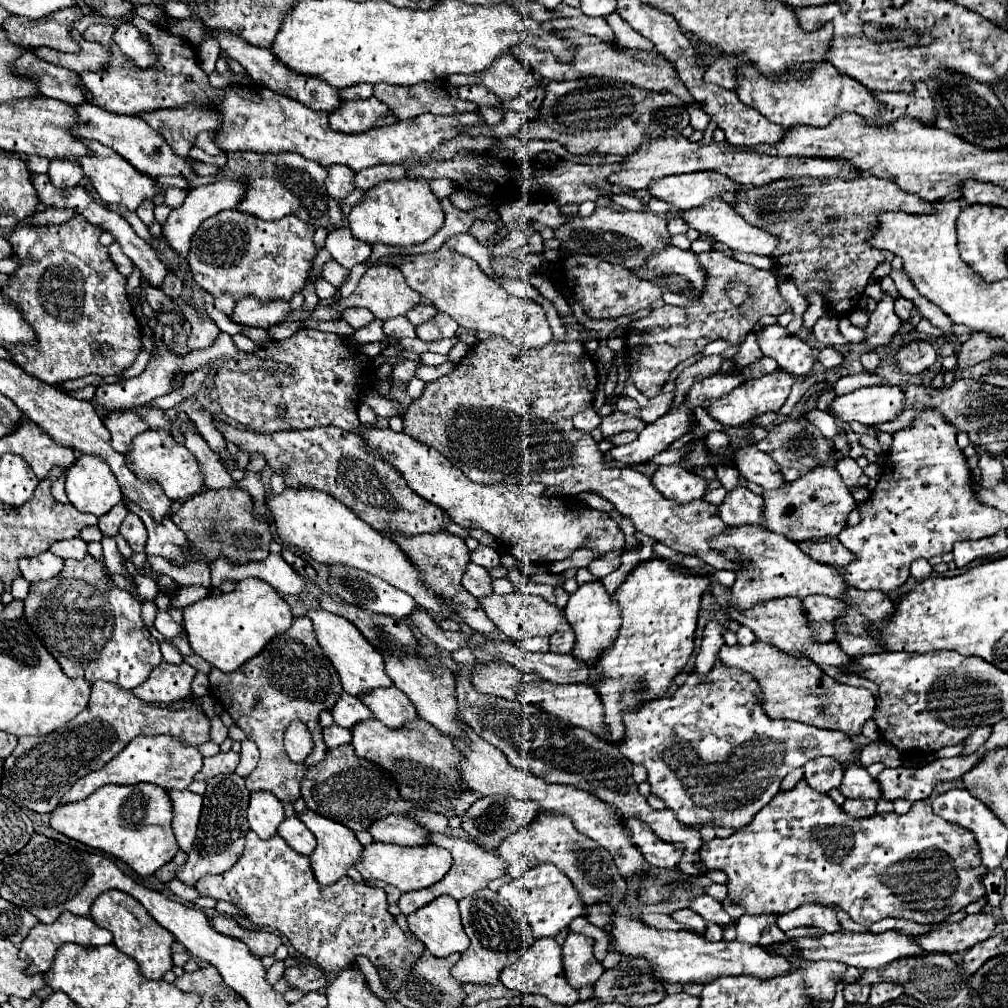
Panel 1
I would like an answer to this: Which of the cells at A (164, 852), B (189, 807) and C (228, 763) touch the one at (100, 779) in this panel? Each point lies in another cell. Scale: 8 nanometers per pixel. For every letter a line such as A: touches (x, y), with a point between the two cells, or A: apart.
A: touches (116, 784)
B: touches (177, 789)
C: touches (200, 769)

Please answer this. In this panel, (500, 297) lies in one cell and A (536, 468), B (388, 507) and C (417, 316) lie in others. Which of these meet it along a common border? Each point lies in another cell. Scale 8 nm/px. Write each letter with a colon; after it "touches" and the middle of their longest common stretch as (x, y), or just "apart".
A: touches (517, 346)
B: apart
C: touches (432, 304)

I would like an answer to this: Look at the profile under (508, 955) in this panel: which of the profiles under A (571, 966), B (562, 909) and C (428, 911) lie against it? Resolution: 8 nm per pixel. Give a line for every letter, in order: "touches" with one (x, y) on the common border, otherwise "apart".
A: apart
B: touches (517, 911)
C: touches (466, 934)

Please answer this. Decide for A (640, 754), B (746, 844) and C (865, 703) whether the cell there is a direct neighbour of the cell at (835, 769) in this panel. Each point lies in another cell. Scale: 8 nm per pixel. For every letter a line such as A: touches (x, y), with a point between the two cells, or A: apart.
A: touches (826, 756)
B: touches (812, 787)
C: apart

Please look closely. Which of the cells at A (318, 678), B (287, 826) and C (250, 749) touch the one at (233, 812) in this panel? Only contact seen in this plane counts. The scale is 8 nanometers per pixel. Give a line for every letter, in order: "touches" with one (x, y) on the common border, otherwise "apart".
A: touches (246, 787)
B: apart
C: touches (240, 775)

